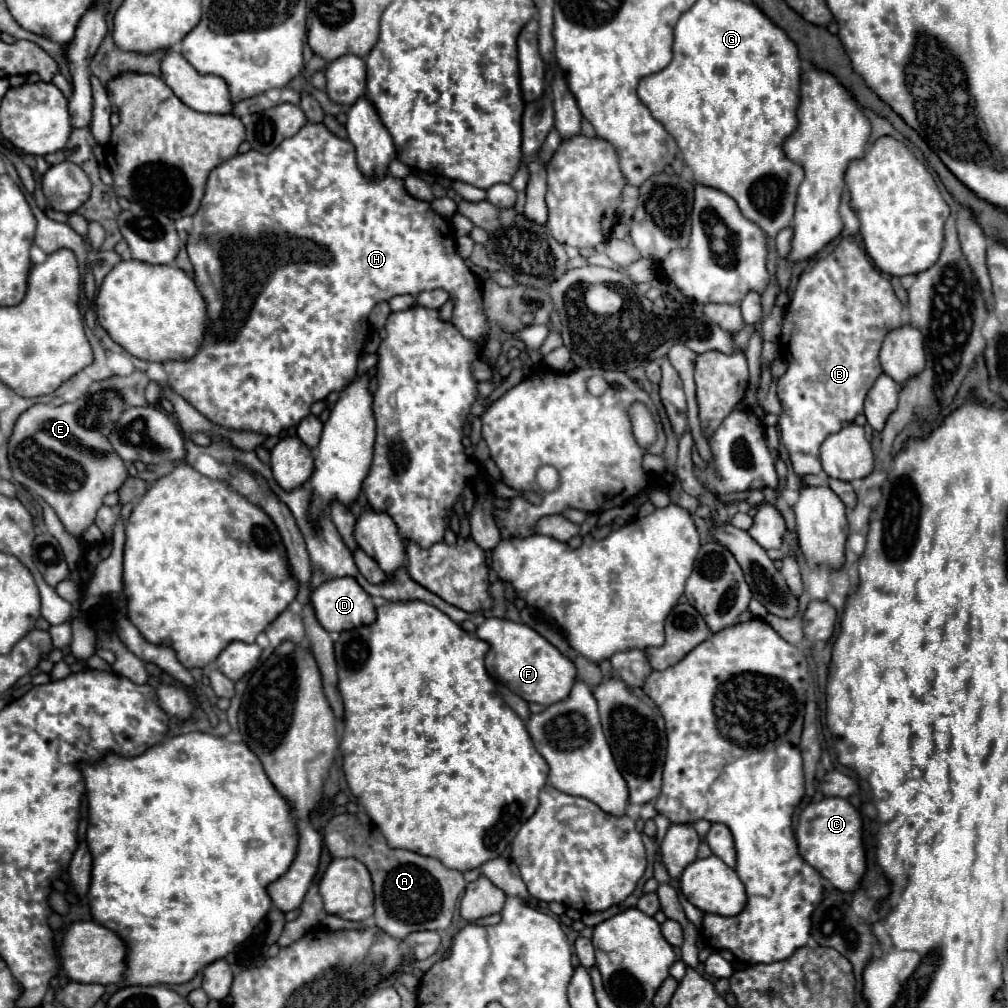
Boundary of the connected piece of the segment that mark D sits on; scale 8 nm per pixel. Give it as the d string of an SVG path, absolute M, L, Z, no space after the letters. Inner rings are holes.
M348 577L324 581L318 589L312 591L310 603L314 607L318 623L326 631L348 631L352 627L368 625L368 623L372 623L376 619L376 609L372 605L370 595L356 583L356 579L348 579Z

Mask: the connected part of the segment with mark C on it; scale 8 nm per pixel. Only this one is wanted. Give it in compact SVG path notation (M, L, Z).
M824 797L818 803L810 803L800 813L800 823L796 827L796 841L800 855L836 889L852 893L860 887L866 873L866 855L862 843L862 819L848 799Z

